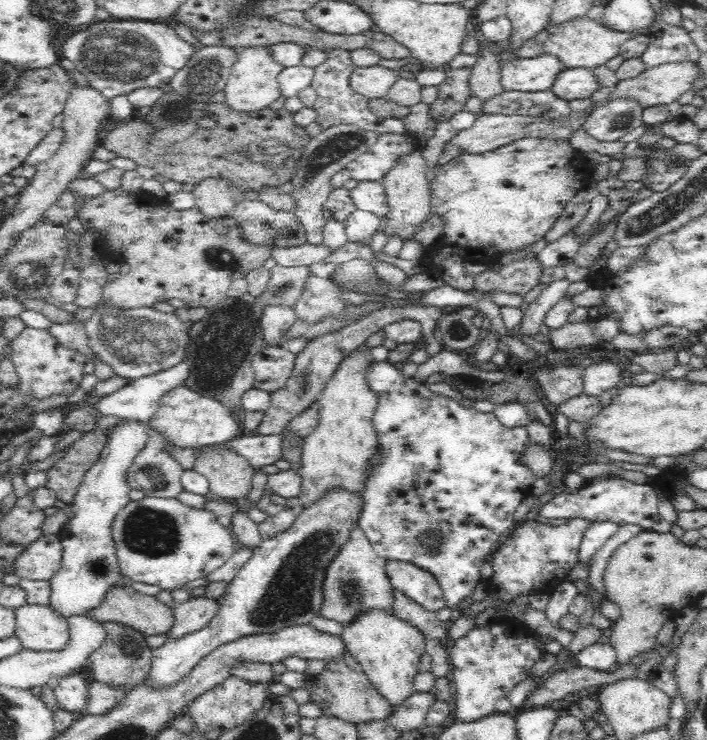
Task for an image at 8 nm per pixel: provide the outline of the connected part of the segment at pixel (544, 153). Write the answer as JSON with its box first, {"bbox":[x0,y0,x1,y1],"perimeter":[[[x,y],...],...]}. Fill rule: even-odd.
{"bbox":[419,137,592,276],"perimeter":[[[524,137],[520,140],[512,141],[510,144],[492,149],[488,152],[483,152],[482,154],[462,154],[454,157],[453,160],[450,160],[446,165],[442,165],[436,172],[436,177],[432,182],[429,183],[429,192],[431,197],[430,202],[430,213],[433,213],[434,216],[437,216],[442,222],[442,235],[438,239],[437,243],[429,247],[428,252],[424,259],[419,261],[419,266],[422,271],[429,273],[430,276],[436,276],[436,274],[441,274],[442,269],[442,257],[457,257],[460,258],[460,262],[466,263],[493,263],[497,260],[497,257],[522,251],[527,249],[527,247],[533,245],[534,243],[539,242],[544,239],[546,234],[555,225],[555,222],[562,216],[562,212],[566,208],[566,204],[572,200],[588,184],[590,184],[590,178],[592,173],[592,165],[586,162],[584,153],[577,151],[572,148],[568,138],[561,139],[541,139],[540,137]],[[435,252],[439,255],[437,259],[431,259],[431,256]]]}

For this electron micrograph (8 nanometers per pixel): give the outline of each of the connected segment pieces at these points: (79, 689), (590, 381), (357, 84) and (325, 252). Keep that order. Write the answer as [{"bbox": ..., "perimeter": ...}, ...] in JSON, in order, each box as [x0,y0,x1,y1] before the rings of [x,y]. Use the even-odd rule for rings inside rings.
[{"bbox":[52,672,88,713],"perimeter":[[[75,672],[56,680],[52,685],[59,708],[72,713],[79,713],[87,706],[88,688],[86,680]]]},{"bbox":[581,360,627,398],"perimeter":[[[608,360],[594,363],[582,371],[583,391],[581,394],[594,398],[598,398],[603,392],[614,386],[623,385],[627,377],[624,369]]]},{"bbox":[350,65,398,99],"perimeter":[[[380,65],[356,67],[350,75],[351,87],[367,99],[385,97],[398,79],[396,69]]]},{"bbox":[271,244,333,267],"perimeter":[[[304,244],[290,248],[272,248],[271,256],[277,260],[278,265],[285,267],[310,266],[315,262],[322,262],[325,258],[332,255],[333,251],[326,244]]]}]

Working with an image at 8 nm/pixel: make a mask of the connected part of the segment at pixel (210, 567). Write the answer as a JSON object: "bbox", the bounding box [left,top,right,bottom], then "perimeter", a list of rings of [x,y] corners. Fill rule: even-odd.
{"bbox":[111,496,238,592],"perimeter":[[[145,496],[124,505],[111,522],[111,537],[121,576],[128,576],[133,584],[140,582],[157,586],[164,592],[182,590],[189,582],[206,578],[208,574],[226,564],[238,547],[233,533],[222,526],[206,508],[191,509],[179,499],[152,496]]]}

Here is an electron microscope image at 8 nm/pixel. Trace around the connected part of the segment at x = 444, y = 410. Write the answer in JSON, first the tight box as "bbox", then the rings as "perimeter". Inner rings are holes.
{"bbox":[358,362,537,612],"perimeter":[[[374,362],[366,372],[366,379],[368,379],[370,389],[378,393],[378,406],[372,422],[376,433],[378,433],[379,447],[383,449],[383,457],[382,464],[378,464],[374,468],[372,476],[365,483],[364,506],[362,506],[358,527],[364,531],[364,536],[368,537],[380,558],[414,563],[416,566],[430,571],[440,583],[440,588],[444,597],[446,597],[446,606],[455,612],[455,604],[465,596],[470,595],[475,586],[482,582],[479,578],[479,566],[486,562],[490,554],[503,540],[503,537],[515,529],[517,520],[514,519],[514,512],[520,506],[520,502],[531,494],[531,486],[537,479],[528,465],[522,461],[522,456],[529,448],[531,439],[527,431],[527,425],[506,427],[500,423],[493,412],[481,412],[473,407],[467,408],[449,397],[438,395],[421,385],[413,377],[404,376],[401,367],[390,362]]]}

